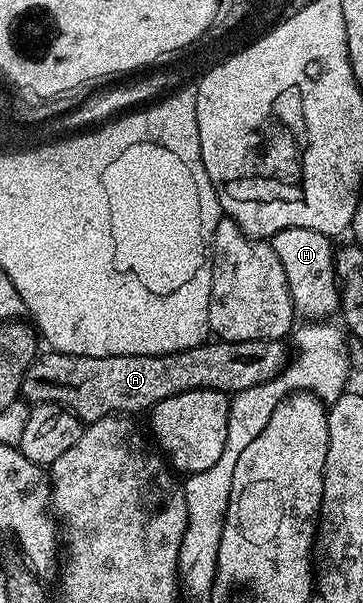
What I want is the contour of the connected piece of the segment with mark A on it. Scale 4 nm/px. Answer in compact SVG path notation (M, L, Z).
M208 340L202 346L181 350L178 354L157 356L73 356L58 352L43 352L36 357L25 372L21 394L28 403L48 402L78 416L80 422L90 424L112 416L131 416L134 410L150 411L158 402L186 390L220 390L234 396L242 390L272 382L283 373L289 361L288 343L274 342L225 342Z

